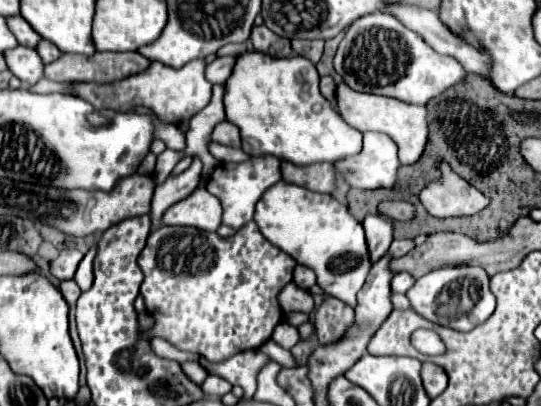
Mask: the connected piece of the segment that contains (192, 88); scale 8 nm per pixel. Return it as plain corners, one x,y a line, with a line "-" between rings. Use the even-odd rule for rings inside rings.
224,56
224,58
214,58
208,66
204,60
192,60
184,64
182,68
170,68
160,62
152,62
144,72
138,72
136,76
128,76
124,80
118,80
114,84
94,84
94,82
50,82
42,78
38,84
30,86
30,90
38,94
52,94
52,92
70,92
78,98
84,98
94,106
94,112
88,114
88,122
94,126
108,126
110,120
102,116
102,110
112,110
112,112
130,112
136,106
150,108
160,120
174,124
178,120
190,120
196,112
200,112
204,106
208,106
210,96
212,96
212,84
224,84
228,76
232,74
232,64
236,56
-
204,68
206,68
206,78
204,78

